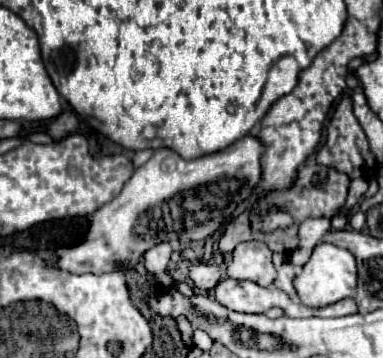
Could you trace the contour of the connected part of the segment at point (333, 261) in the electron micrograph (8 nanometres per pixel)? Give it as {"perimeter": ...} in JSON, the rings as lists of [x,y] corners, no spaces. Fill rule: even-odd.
{"perimeter":[[[317,243],[311,259],[303,265],[301,273],[293,279],[293,285],[299,293],[301,303],[305,303],[307,307],[325,307],[329,303],[337,303],[345,297],[353,297],[355,287],[357,287],[355,257],[347,249],[335,247],[331,243]]]}

